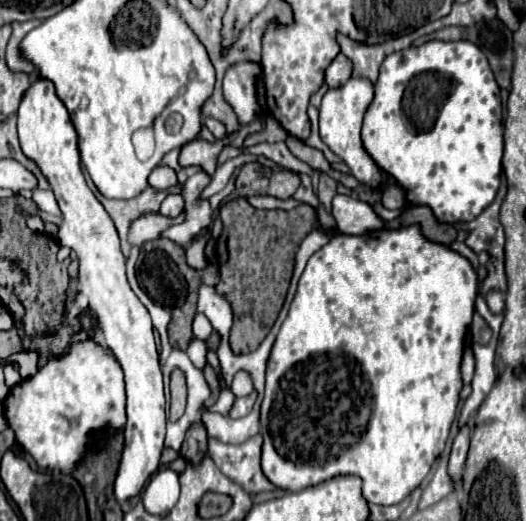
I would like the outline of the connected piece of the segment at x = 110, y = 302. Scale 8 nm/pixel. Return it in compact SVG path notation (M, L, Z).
M35 75L29 89L19 103L19 141L23 153L33 159L47 177L57 203L63 211L63 223L59 227L59 245L67 245L79 259L79 291L87 297L89 309L99 321L105 333L105 343L121 363L127 385L127 425L125 425L125 449L115 479L115 497L119 503L139 495L147 479L157 471L163 439L165 439L165 395L163 377L159 367L157 345L153 339L151 317L143 303L131 291L125 277L125 257L119 247L117 229L87 187L81 173L81 159L77 151L77 133L69 119L65 105L55 95L51 81Z

